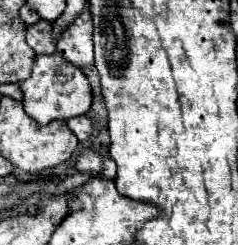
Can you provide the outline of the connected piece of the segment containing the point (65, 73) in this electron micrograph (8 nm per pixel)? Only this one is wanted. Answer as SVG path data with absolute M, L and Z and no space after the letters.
M58 53L36 57L34 71L30 79L20 83L20 89L24 93L24 109L38 125L48 125L54 119L68 121L70 117L84 115L92 105L92 91L86 75L82 69L66 63L66 59L62 59Z

